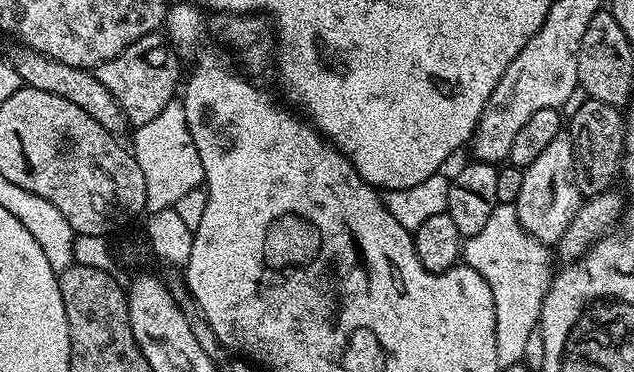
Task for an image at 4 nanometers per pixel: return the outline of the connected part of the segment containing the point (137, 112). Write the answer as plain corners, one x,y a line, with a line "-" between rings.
158,32
135,40
135,44
119,52
119,56
100,62
95,67
97,80
111,92
134,127
147,124
147,120
155,120
155,116
159,116
159,112
163,112
163,108
174,101
176,94
173,93
176,90
178,93
183,82
183,70
181,74
181,62
177,59
176,52
178,53
170,39

